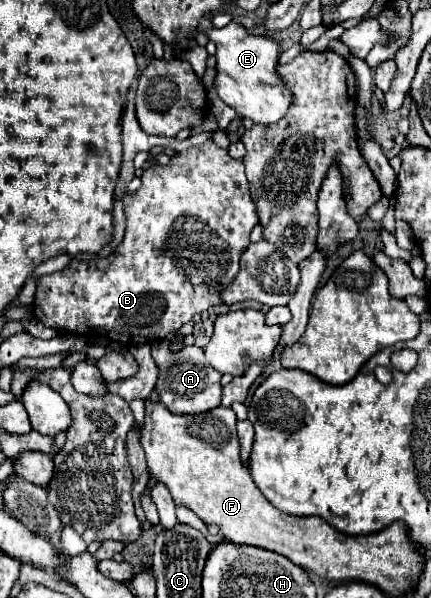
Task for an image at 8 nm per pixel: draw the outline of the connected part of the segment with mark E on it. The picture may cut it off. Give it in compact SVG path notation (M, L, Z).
M205 18L199 30L207 34L217 46L217 94L229 104L241 118L249 118L255 124L279 122L291 108L291 90L277 72L279 66L279 44L269 36L251 36L241 24L229 22L225 28L213 28L211 20Z

